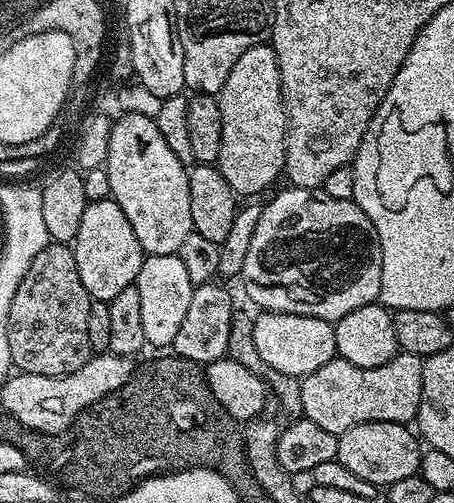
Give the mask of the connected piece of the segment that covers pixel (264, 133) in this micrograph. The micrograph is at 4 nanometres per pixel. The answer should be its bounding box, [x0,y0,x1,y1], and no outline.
[215,42,288,198]

